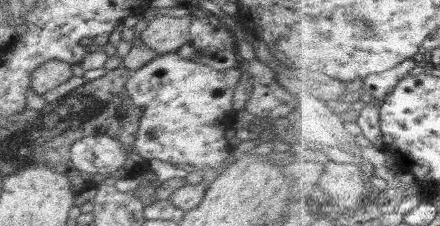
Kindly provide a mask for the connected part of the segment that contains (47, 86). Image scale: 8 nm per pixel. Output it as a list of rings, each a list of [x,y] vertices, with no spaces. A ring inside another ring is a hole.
[[[46,60],[30,74],[30,89],[35,94],[41,95],[63,84],[72,78],[70,65],[60,60]]]

